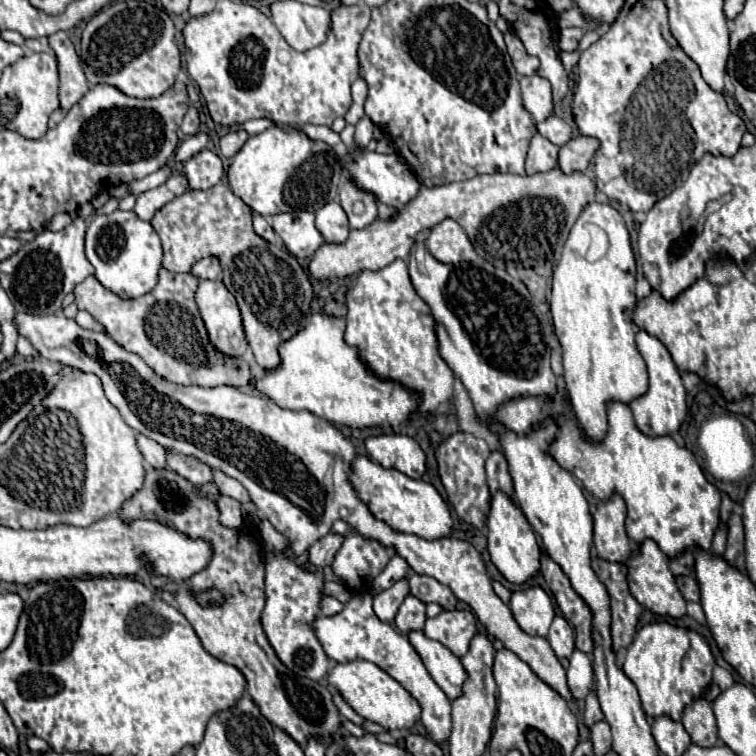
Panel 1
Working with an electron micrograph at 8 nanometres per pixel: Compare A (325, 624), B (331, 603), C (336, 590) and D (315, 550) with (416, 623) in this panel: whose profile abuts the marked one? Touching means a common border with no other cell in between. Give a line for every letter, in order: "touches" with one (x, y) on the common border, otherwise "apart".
A: touches (399, 631)
B: apart
C: apart
D: apart

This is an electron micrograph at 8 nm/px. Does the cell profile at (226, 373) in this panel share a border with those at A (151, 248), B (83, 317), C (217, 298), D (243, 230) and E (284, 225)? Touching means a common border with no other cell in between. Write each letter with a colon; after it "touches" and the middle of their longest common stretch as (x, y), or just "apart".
A: touches (124, 297)
B: touches (93, 317)
C: touches (206, 329)
D: touches (174, 271)
E: apart

